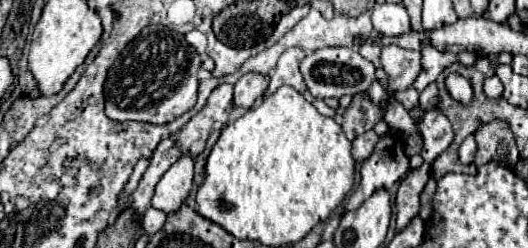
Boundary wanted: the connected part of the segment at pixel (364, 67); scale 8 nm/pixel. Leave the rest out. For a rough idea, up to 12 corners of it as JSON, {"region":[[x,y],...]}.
{"region":[[351,47],[311,51],[301,73],[317,99],[355,95],[375,67]]}

